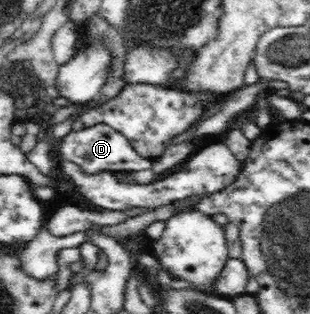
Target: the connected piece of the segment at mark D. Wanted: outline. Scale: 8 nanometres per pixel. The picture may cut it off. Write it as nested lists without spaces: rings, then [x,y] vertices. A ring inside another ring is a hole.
[[[98,124],[84,127],[79,131],[68,132],[59,143],[59,155],[65,162],[77,164],[83,173],[98,174],[111,173],[137,173],[152,169],[151,160],[141,157],[133,146],[127,142],[127,138],[110,126]]]

